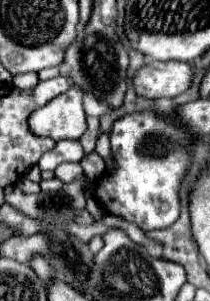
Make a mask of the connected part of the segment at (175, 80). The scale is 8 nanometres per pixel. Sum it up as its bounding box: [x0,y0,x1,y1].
[131,61,193,99]

